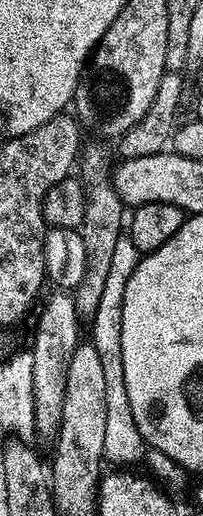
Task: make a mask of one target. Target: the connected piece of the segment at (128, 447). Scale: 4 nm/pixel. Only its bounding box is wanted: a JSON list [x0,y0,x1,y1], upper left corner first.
[90,234,146,466]

